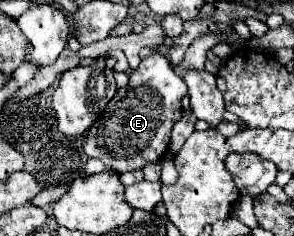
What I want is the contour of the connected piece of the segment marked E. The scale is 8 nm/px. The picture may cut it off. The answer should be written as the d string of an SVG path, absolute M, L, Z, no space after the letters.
M154 51L146 57L138 69L130 73L130 83L124 89L118 89L116 99L108 103L108 109L100 115L96 129L88 133L84 141L84 151L88 157L98 157L108 169L118 173L134 171L144 167L148 161L156 161L164 155L170 143L170 131L174 123L182 117L182 97L188 95L188 85L174 71L168 57Z

